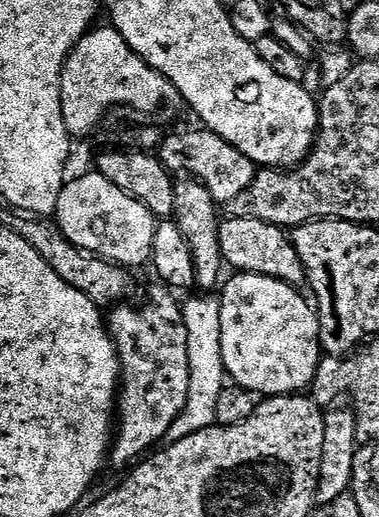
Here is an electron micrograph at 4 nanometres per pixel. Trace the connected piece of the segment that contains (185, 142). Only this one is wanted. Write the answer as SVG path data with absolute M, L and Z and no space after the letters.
M197 129L187 135L168 136L161 142L160 158L166 170L171 173L189 173L206 186L212 193L214 202L219 205L233 204L252 185L256 174L256 165L240 149L236 149L228 141L224 141L214 131Z

